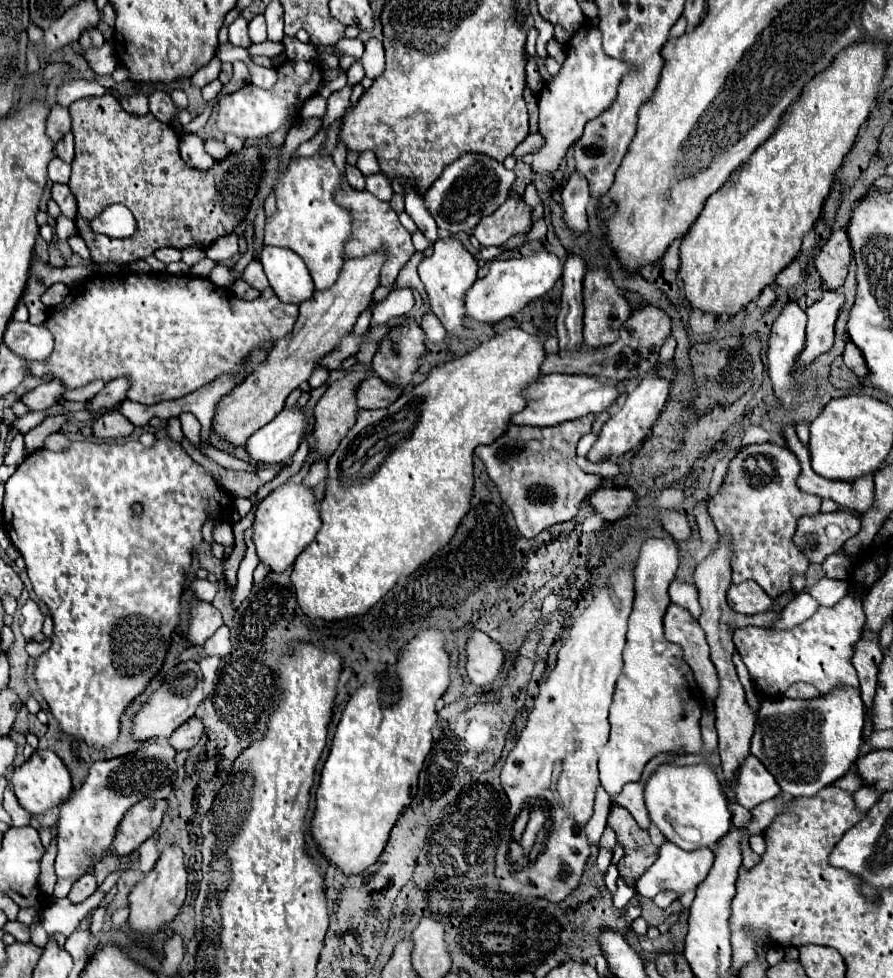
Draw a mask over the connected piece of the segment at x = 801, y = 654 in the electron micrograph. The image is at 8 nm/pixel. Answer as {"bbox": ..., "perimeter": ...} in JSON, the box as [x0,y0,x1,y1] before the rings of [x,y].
{"bbox":[733,596,865,698],"perimeter":[[[845,596],[835,606],[819,606],[819,610],[799,624],[797,628],[769,630],[747,626],[733,634],[737,652],[741,654],[745,666],[749,668],[751,682],[763,698],[781,698],[791,684],[807,682],[813,684],[823,696],[835,688],[859,688],[857,672],[851,664],[855,644],[861,638],[865,624],[865,612],[861,600],[855,596]]]}

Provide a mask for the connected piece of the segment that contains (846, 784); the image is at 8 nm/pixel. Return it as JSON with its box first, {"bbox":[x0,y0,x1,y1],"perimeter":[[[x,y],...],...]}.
{"bbox":[834,771,864,793],"perimeter":[[[852,771],[847,773],[845,776],[839,778],[834,783],[834,785],[843,790],[847,790],[851,793],[856,792],[857,790],[859,790],[861,787],[864,786],[862,780],[858,776],[858,774],[857,773],[852,774]]]}

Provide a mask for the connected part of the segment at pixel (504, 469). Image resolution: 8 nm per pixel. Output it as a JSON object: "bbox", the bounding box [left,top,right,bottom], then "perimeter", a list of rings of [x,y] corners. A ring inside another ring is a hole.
{"bbox":[475,414,603,538],"perimeter":[[[589,414],[589,416],[581,416],[577,420],[561,422],[561,424],[555,424],[555,426],[543,426],[543,428],[541,426],[511,424],[509,430],[501,438],[497,438],[493,444],[475,448],[475,454],[483,460],[487,472],[489,472],[489,478],[497,484],[501,498],[511,508],[515,522],[517,522],[517,528],[523,536],[533,538],[535,534],[539,534],[541,530],[545,530],[553,524],[567,522],[567,520],[575,518],[577,512],[581,510],[581,504],[589,498],[589,492],[593,494],[601,486],[603,476],[587,474],[585,470],[581,470],[577,466],[577,454],[575,454],[579,438],[591,432],[593,420],[595,420],[595,416]]]}

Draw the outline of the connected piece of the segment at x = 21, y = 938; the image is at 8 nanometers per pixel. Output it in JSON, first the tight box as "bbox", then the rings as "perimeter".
{"bbox":[2,921,31,942],"perimeter":[[[8,921],[2,929],[5,933],[13,935],[19,942],[31,942],[30,926],[28,931],[28,925],[26,924],[23,924],[19,921]]]}

